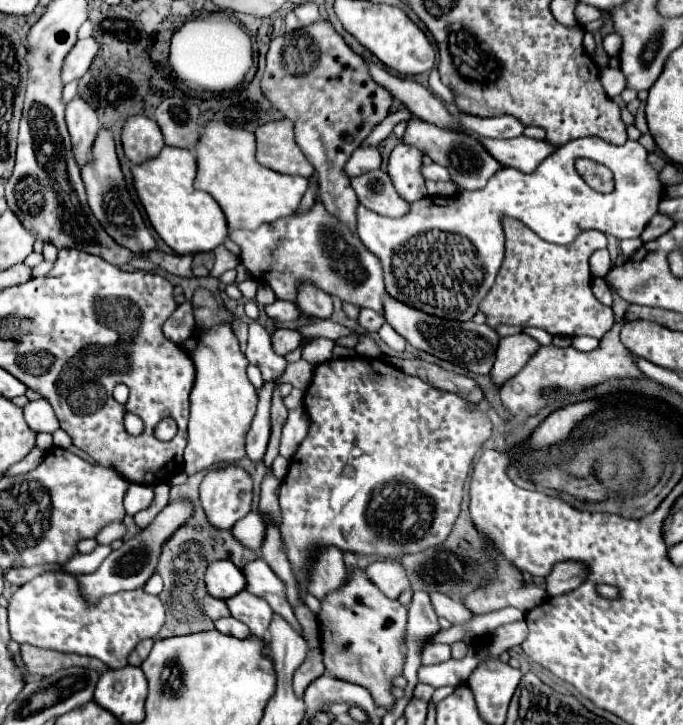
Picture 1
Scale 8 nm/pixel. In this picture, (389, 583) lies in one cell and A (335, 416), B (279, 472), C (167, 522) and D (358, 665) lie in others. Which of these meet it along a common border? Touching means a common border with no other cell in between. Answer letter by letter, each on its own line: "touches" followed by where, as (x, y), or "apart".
A: touches (385, 557)
B: apart
C: apart
D: touches (378, 587)

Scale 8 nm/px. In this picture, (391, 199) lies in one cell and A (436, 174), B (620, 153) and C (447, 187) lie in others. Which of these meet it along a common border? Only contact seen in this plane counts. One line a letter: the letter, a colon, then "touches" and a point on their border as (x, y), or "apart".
A: apart
B: touches (382, 214)
C: apart

